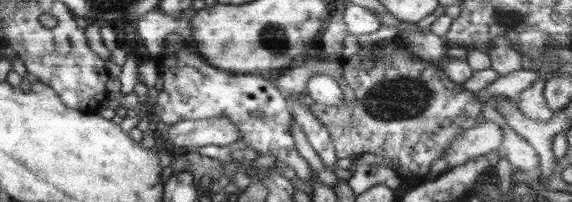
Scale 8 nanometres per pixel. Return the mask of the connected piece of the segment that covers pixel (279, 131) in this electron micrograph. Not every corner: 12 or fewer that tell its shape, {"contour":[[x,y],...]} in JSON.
{"contour":[[154,59],[161,126],[229,117],[243,142],[311,184],[273,80],[205,63]]}

